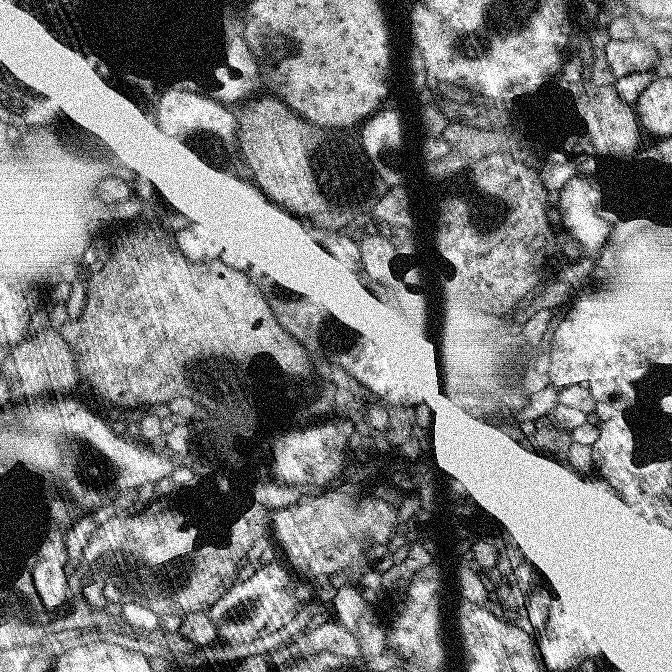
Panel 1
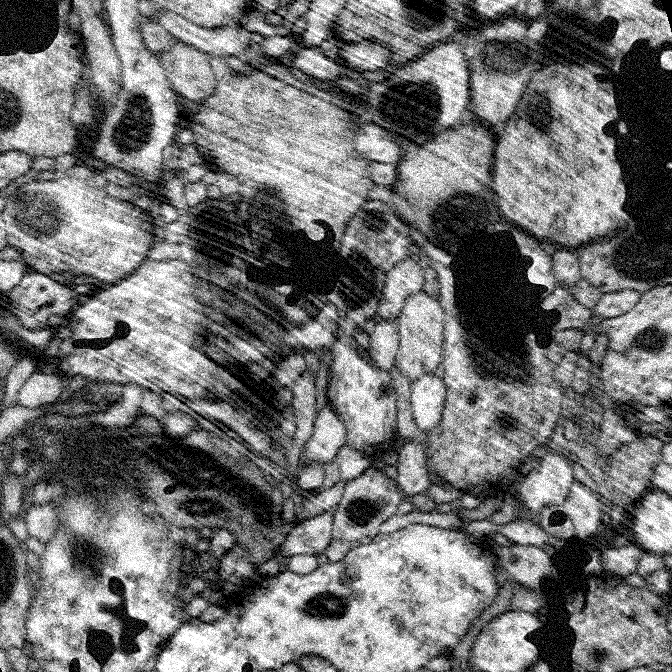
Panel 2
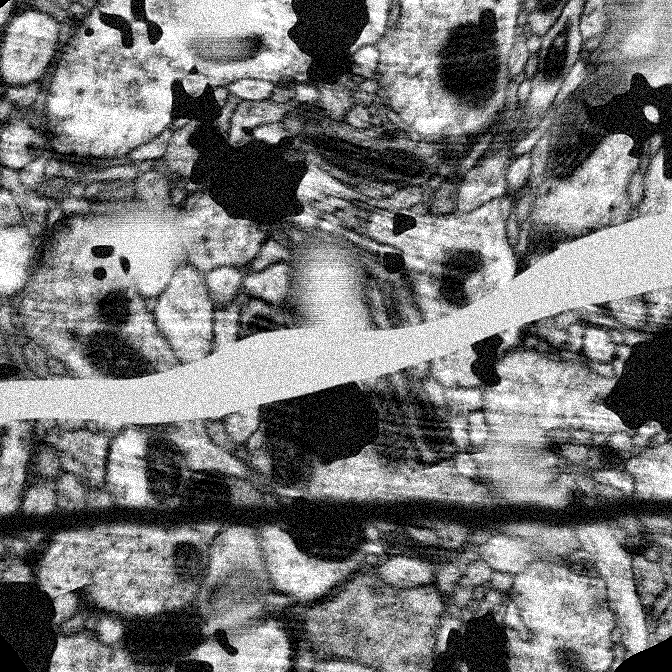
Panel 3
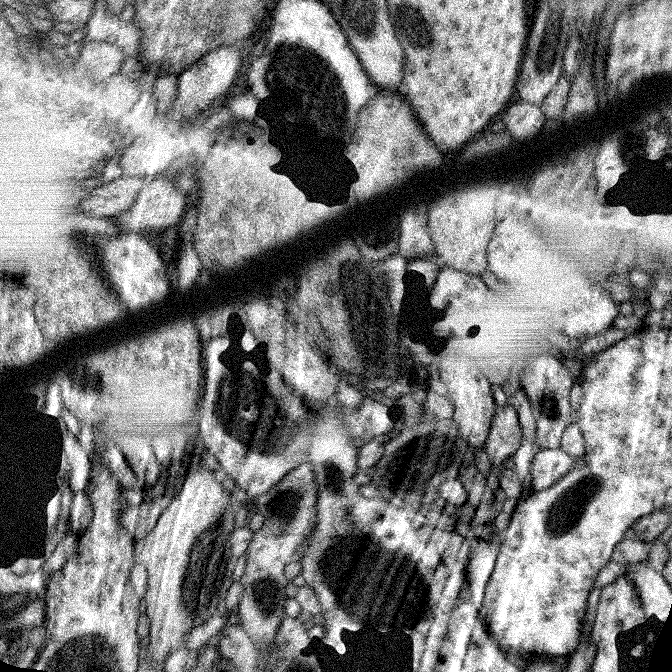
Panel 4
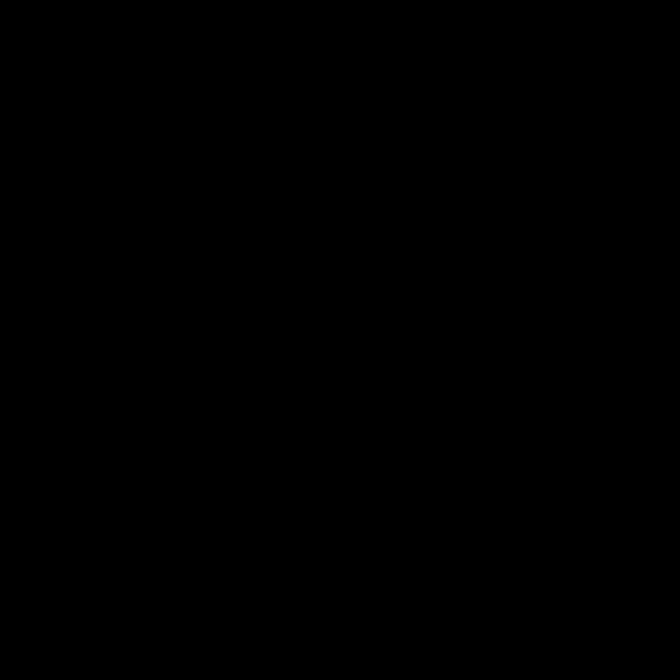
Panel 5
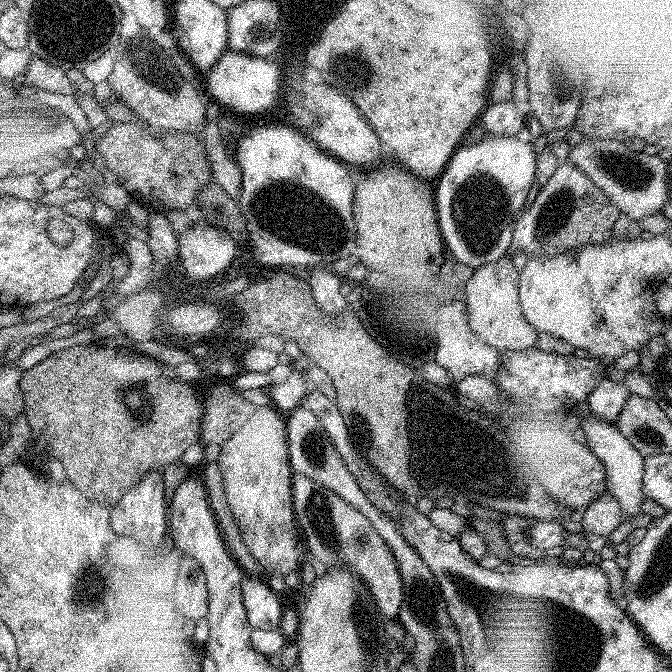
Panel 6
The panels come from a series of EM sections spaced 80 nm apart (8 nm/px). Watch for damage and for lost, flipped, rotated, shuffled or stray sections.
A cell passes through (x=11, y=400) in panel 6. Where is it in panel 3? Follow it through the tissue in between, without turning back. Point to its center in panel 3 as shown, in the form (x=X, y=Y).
(x=648, y=579)

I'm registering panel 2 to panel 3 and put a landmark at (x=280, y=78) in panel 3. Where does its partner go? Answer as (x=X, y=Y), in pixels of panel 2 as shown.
(x=278, y=577)

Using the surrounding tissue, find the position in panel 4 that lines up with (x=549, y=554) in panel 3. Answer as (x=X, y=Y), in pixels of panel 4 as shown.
(x=94, y=186)

